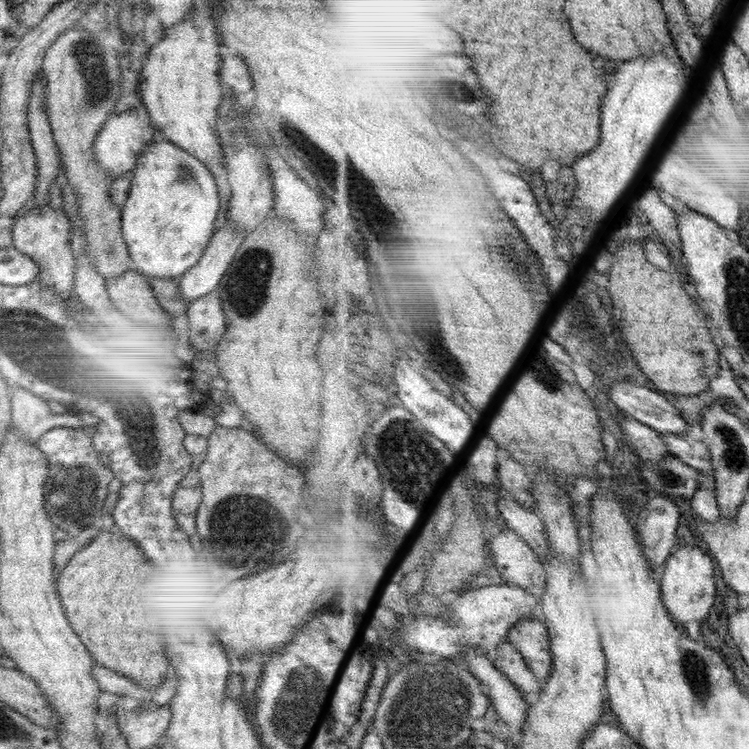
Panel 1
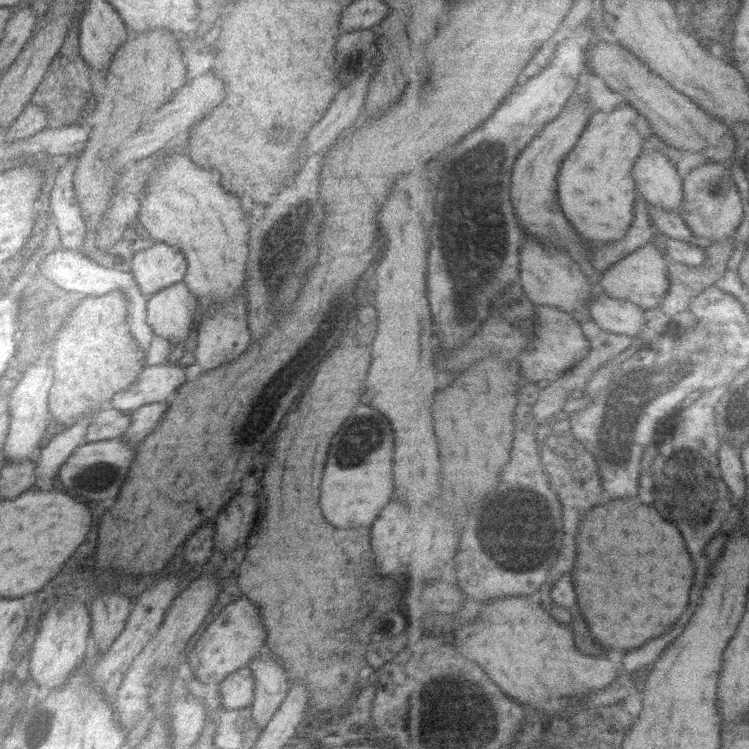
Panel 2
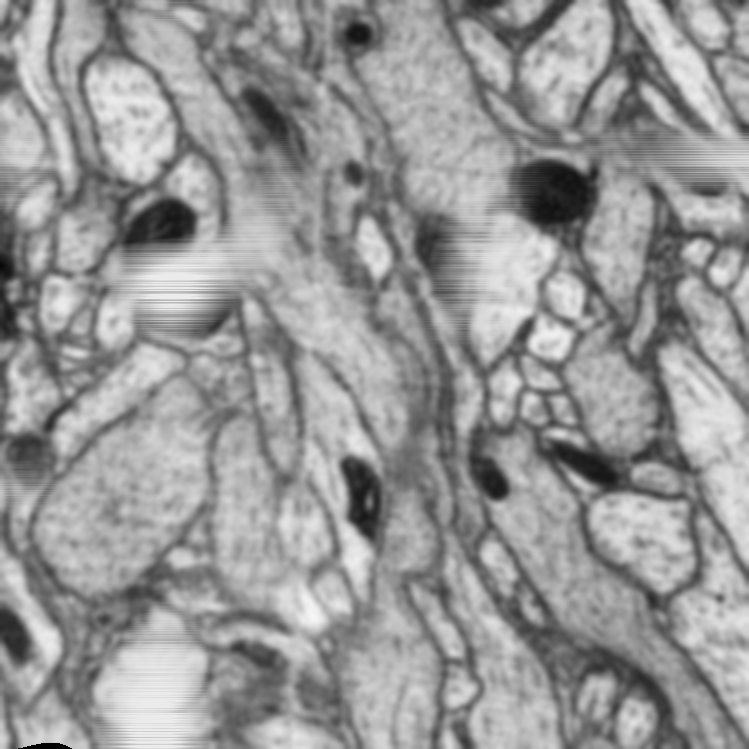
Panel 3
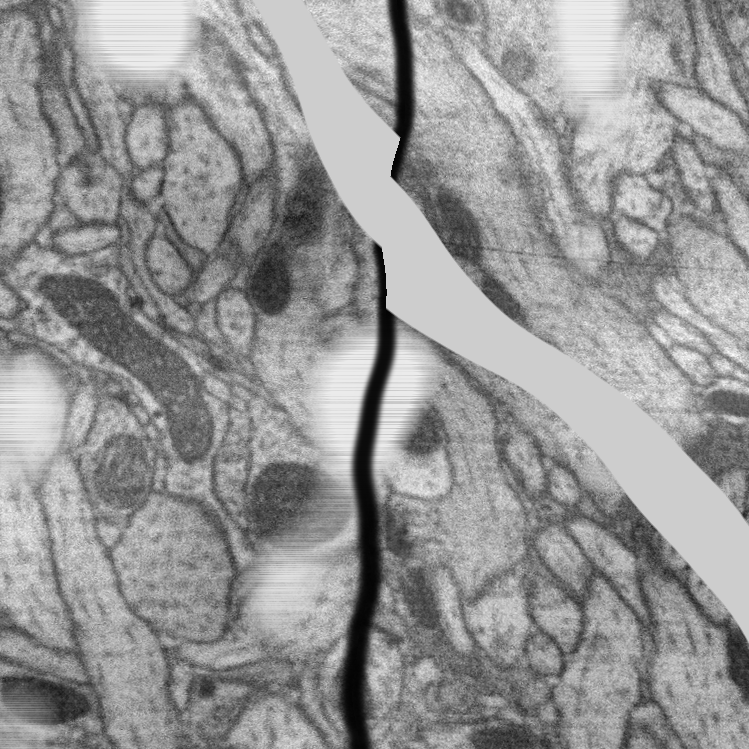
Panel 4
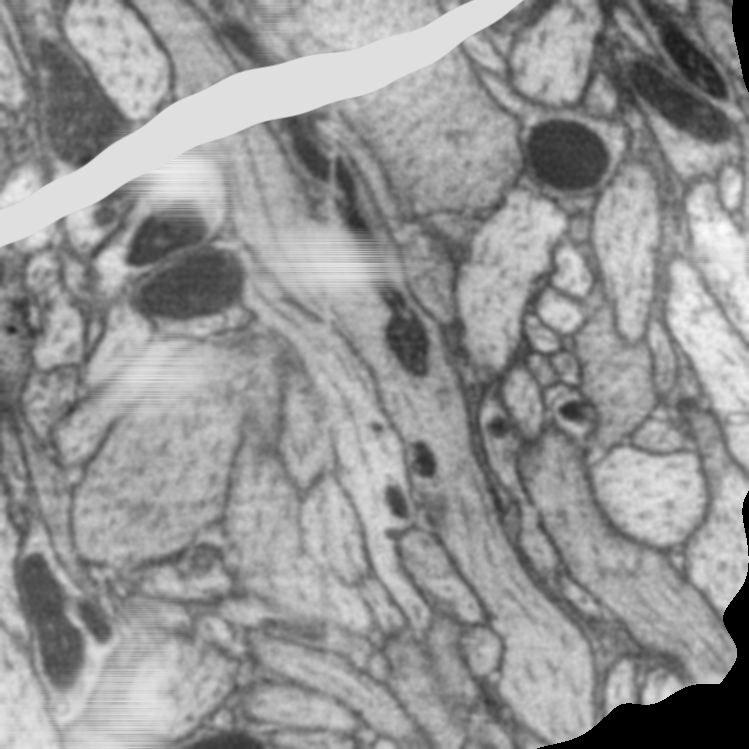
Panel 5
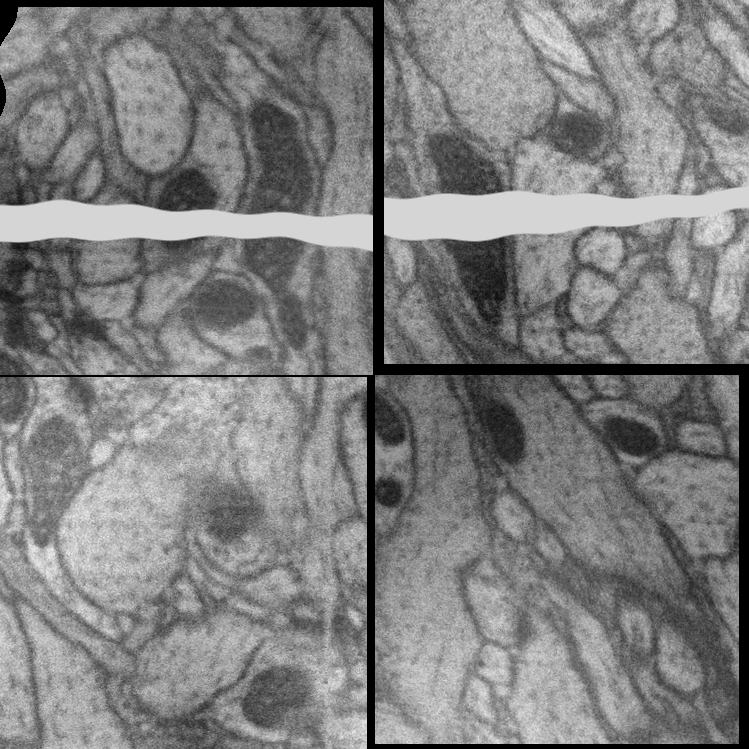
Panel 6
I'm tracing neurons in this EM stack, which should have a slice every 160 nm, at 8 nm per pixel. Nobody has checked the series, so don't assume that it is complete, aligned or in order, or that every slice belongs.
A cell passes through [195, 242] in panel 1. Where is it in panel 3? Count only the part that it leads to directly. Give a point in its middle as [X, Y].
[136, 131]

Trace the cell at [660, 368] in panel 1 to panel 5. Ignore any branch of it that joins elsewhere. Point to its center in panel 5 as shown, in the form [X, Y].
[618, 380]

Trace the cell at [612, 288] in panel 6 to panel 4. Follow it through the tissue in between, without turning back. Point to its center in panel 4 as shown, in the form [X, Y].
[641, 241]

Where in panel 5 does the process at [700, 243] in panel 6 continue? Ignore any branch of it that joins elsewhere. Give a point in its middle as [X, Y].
[731, 182]

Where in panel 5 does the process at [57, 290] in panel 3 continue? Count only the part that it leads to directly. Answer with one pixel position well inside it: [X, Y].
[61, 341]

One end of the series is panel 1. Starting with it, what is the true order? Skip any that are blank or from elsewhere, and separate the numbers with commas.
1, 4, 2, 6, 3, 5

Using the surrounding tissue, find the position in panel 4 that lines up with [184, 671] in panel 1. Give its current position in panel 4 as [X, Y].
[244, 643]

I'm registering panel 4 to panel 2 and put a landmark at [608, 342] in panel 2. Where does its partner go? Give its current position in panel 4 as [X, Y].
[186, 326]

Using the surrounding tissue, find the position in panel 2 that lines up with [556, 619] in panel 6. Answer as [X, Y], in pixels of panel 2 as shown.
[184, 645]

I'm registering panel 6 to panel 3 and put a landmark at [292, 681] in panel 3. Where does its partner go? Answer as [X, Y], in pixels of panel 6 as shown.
[327, 674]

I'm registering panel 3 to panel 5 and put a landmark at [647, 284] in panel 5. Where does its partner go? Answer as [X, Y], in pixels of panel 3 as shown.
[626, 318]

